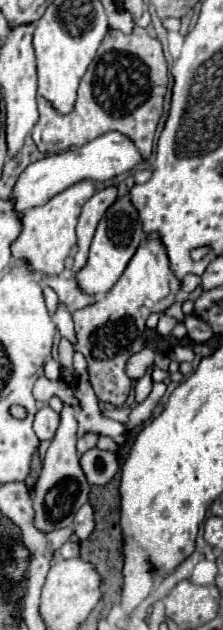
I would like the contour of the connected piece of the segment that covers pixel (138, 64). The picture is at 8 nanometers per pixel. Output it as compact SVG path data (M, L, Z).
M136 26L132 34L110 30L80 82L74 112L60 118L60 114L56 114L44 98L38 98L40 118L30 132L32 140L40 152L58 154L84 146L90 140L116 130L124 136L130 136L142 158L150 160L154 132L164 110L166 90L168 64L160 40L150 38L150 34L140 26Z

